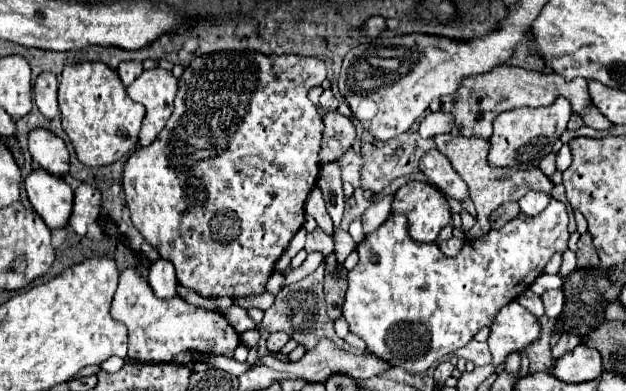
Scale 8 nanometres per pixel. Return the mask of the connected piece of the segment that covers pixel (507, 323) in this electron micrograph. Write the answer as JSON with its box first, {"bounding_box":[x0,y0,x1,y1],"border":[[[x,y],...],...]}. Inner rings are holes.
{"bounding_box":[488,302,540,366],"border":[[[518,302],[506,304],[494,316],[490,324],[488,346],[492,352],[492,366],[500,366],[510,352],[520,352],[540,338],[540,324]]]}

